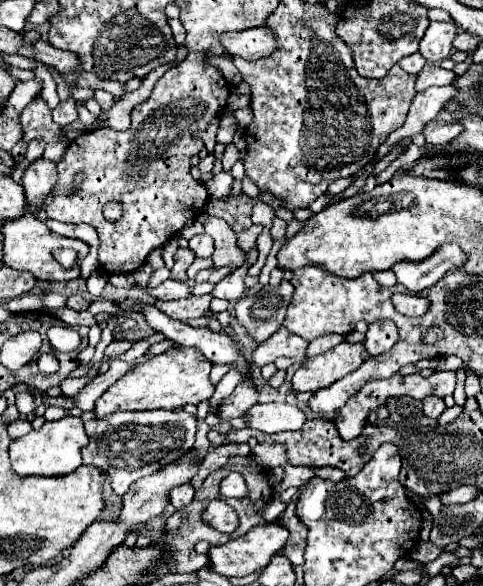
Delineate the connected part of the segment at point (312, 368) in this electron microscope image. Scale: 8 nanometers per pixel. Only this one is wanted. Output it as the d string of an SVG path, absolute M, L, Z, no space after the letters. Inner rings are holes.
M340 342L332 350L308 358L292 378L292 388L296 392L316 392L320 388L328 388L336 380L344 378L352 370L356 370L366 356L364 344L350 344L350 342Z

